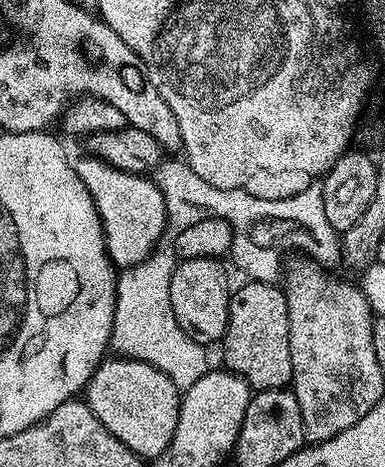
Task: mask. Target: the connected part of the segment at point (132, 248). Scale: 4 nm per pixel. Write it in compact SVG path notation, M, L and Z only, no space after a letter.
M85 156L82 162L76 163L76 168L79 180L83 180L99 212L99 220L105 233L105 247L114 267L139 265L152 250L157 249L164 239L161 237L167 234L169 217L163 192L159 192L152 177L121 170L101 158Z

